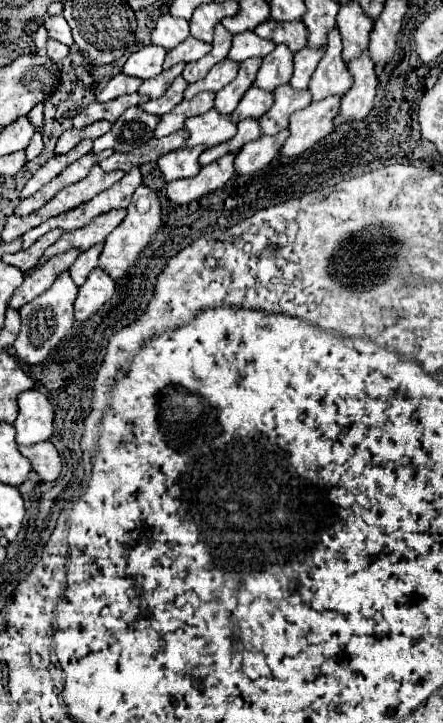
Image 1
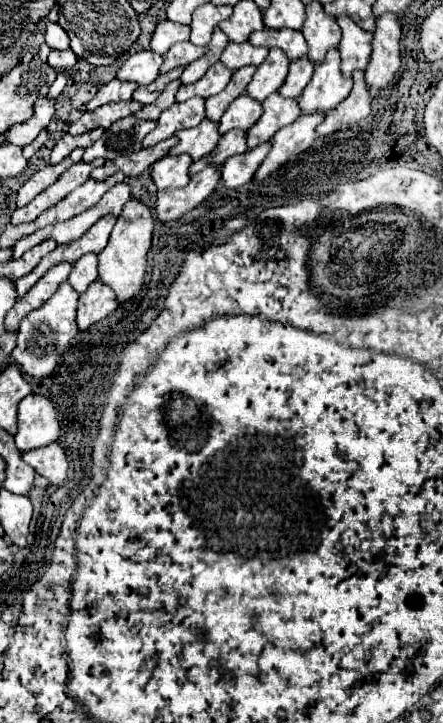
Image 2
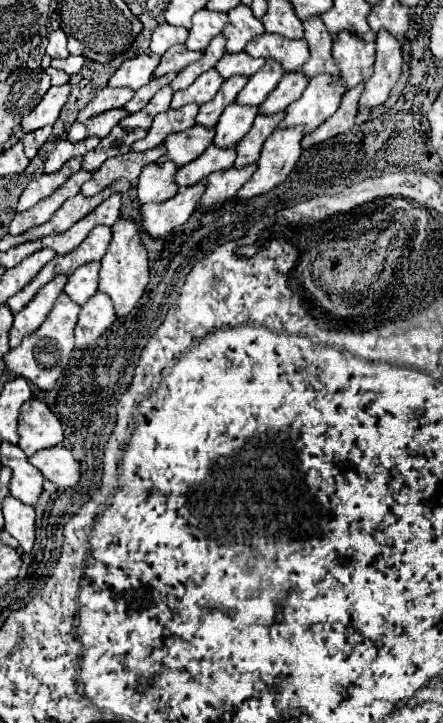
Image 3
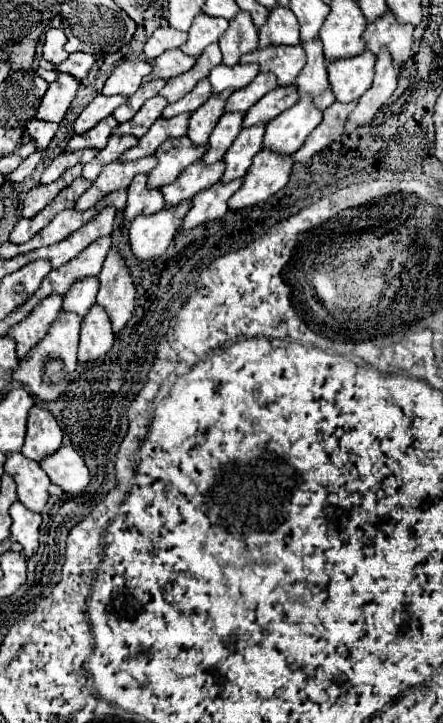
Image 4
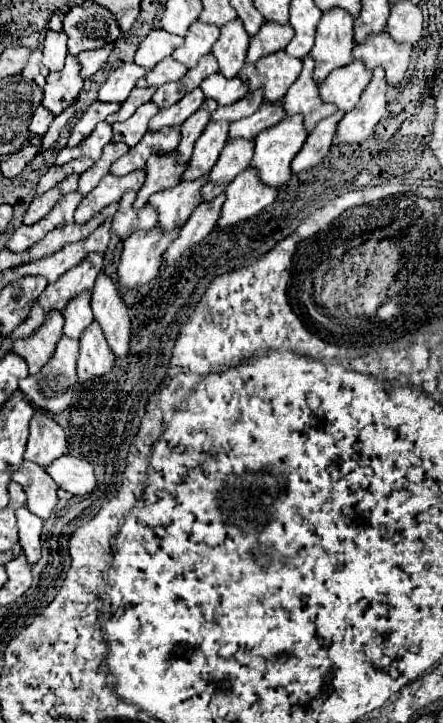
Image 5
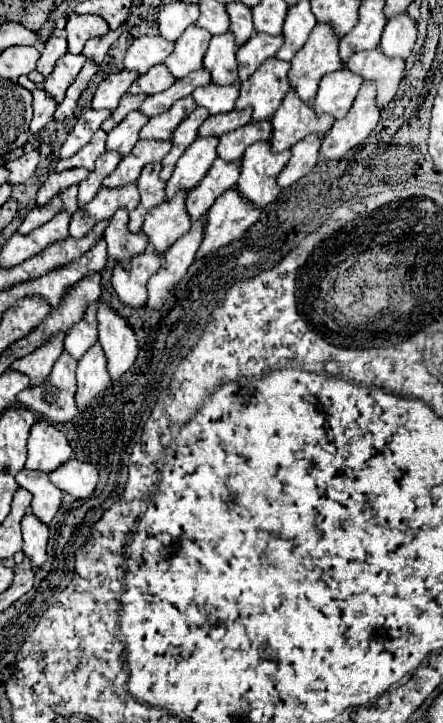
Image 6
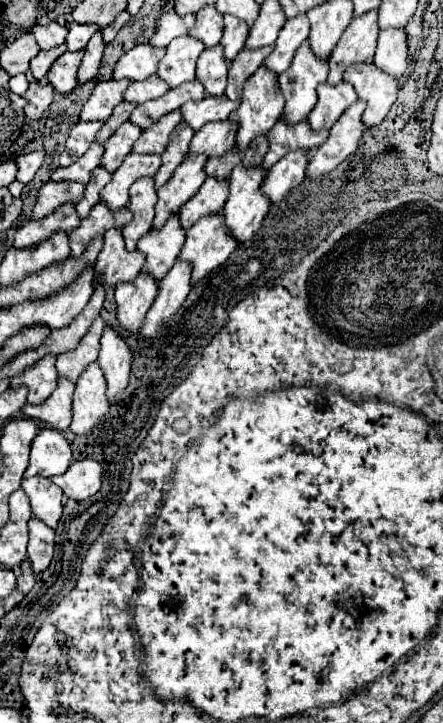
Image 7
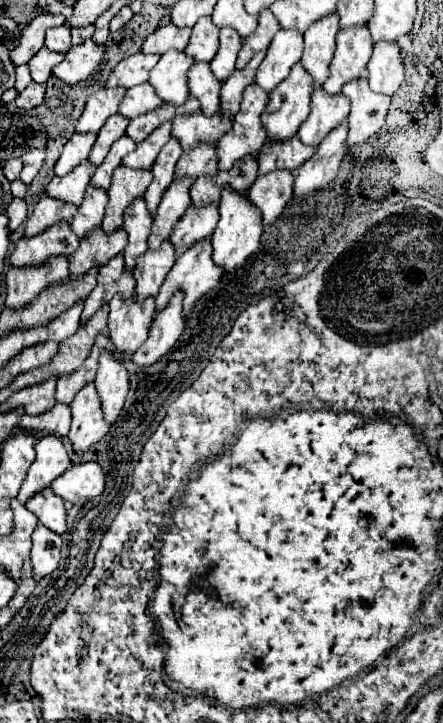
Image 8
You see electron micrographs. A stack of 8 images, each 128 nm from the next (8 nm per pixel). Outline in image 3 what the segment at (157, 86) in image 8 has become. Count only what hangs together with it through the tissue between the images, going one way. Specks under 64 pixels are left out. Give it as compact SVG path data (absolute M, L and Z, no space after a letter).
M202 8L192 16L192 28L190 36L186 40L188 50L204 50L214 36L218 36L224 26L228 24L228 16L220 12L210 12Z

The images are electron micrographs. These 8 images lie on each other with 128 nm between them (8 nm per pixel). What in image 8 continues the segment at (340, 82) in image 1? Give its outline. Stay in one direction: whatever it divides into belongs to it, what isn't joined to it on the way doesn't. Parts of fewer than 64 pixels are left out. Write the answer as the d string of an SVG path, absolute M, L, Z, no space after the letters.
M228 188L224 190L218 208L220 208L220 220L212 234L212 260L224 272L232 272L232 270L244 266L248 262L248 258L258 252L260 234L262 234L260 212L254 206L250 206L248 198L240 198L240 194L232 194L232 190L228 190Z

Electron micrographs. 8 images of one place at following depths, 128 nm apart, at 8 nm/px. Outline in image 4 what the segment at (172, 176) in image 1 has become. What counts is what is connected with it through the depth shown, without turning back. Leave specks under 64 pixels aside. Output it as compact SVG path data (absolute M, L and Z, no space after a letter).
M138 174L128 186L128 202L124 208L124 218L132 222L136 216L152 216L164 208L164 196L160 190L146 188L146 176Z

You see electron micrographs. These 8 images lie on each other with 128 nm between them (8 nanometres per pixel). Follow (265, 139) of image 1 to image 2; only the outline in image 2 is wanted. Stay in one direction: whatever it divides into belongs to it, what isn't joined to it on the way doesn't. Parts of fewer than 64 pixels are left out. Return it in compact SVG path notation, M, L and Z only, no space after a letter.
M262 144L256 150L248 150L236 158L228 158L220 168L220 184L224 188L240 188L252 180L252 174L258 170L260 162L270 152L270 144Z

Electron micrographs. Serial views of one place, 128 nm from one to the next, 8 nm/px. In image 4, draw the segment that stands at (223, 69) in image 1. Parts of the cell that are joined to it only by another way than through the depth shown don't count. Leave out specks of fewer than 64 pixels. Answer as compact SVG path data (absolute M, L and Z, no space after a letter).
M200 80L192 92L188 92L184 98L180 98L180 100L174 102L174 104L168 104L168 106L162 110L162 118L172 118L172 116L178 116L178 114L184 114L184 112L192 114L192 112L196 112L210 96L212 96L212 94L210 94L208 80Z

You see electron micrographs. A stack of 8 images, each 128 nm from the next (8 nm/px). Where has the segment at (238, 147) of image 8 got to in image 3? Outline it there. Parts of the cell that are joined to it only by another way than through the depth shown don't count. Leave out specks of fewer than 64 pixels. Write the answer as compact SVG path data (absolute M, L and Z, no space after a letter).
M262 34L260 38L248 42L244 52L252 58L276 60L284 68L284 72L298 72L302 64L310 58L308 46L304 40L286 40L278 34Z

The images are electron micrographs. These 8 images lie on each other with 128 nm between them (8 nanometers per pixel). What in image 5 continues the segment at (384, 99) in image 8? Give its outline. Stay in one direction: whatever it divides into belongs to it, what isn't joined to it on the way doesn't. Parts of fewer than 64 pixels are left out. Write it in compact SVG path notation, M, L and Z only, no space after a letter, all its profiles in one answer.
M386 32L368 38L364 44L354 46L352 50L354 60L364 62L368 70L374 70L378 66L384 68L388 86L398 86L400 80L404 78L410 62L410 52L412 46L392 42Z

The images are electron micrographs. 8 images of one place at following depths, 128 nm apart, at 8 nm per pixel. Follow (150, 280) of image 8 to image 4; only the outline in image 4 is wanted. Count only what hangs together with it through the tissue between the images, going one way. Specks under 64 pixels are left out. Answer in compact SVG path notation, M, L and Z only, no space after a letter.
M200 160L190 166L190 170L168 186L162 186L162 194L166 200L166 208L174 208L190 198L194 198L200 190L210 188L220 180L220 174L224 172L224 162L216 162L212 166L204 166Z

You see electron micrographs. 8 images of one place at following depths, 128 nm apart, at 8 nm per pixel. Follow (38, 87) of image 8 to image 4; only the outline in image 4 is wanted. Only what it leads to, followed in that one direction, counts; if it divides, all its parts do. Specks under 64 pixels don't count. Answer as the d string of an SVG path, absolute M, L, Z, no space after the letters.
M34 118L26 128L26 132L36 140L36 150L42 150L44 146L48 146L50 140L54 138L56 130L58 130L58 124L44 122L44 120L38 120L38 118Z

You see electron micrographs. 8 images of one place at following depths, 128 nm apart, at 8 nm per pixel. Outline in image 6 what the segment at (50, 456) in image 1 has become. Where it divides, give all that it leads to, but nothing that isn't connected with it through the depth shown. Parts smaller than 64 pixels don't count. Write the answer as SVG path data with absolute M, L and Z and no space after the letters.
M72 458L68 464L60 466L60 470L54 470L50 474L50 480L64 490L66 494L82 500L90 498L96 484L98 484L98 468L90 462L82 462Z

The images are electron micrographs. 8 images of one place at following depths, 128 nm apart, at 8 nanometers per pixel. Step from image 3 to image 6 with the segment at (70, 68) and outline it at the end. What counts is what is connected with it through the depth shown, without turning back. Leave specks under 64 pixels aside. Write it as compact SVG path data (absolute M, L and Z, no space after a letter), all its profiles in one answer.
M122 28L110 30L110 32L104 34L104 36L96 36L96 38L88 40L86 46L84 46L84 50L82 50L84 56L86 56L86 58L92 58L92 60L98 62L98 64L102 64L106 52L108 52L108 48L110 48L110 44L120 36L120 32L122 32Z

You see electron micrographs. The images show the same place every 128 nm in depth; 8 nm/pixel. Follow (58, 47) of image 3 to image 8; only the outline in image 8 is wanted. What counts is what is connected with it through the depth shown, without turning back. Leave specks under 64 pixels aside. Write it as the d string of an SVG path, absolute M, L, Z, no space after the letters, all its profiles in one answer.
M46 46L28 62L30 66L30 72L32 72L32 80L34 82L46 82L52 74L52 68L64 60L64 54L58 54L58 52L52 52L48 50Z

